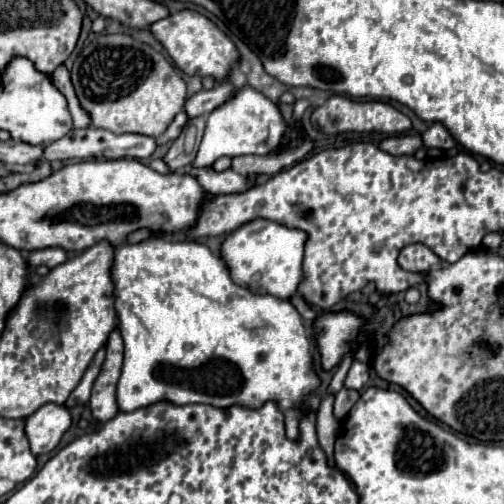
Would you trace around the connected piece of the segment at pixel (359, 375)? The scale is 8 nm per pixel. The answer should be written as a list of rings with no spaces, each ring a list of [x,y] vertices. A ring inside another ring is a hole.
[[[356,359],[352,363],[352,367],[350,367],[350,371],[348,371],[344,387],[348,387],[348,389],[362,389],[362,385],[368,381],[368,369],[370,369],[368,363]]]

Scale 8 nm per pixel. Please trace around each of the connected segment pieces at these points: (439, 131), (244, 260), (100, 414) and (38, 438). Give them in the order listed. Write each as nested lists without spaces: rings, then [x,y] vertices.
[[[434,123],[428,127],[428,131],[422,135],[426,147],[438,147],[438,149],[452,149],[456,145],[456,139],[446,131],[442,123]]]
[[[254,219],[236,229],[222,243],[222,259],[232,271],[234,283],[250,289],[256,295],[274,295],[276,299],[290,299],[298,293],[298,283],[304,279],[302,259],[308,235],[268,219]]]
[[[114,331],[108,339],[106,359],[102,363],[100,375],[92,387],[92,397],[90,397],[92,415],[102,423],[112,419],[120,411],[116,403],[116,383],[122,367],[122,351],[124,351],[124,343],[120,331]]]
[[[48,403],[26,419],[26,435],[34,455],[50,453],[70,429],[72,415],[64,405]]]

